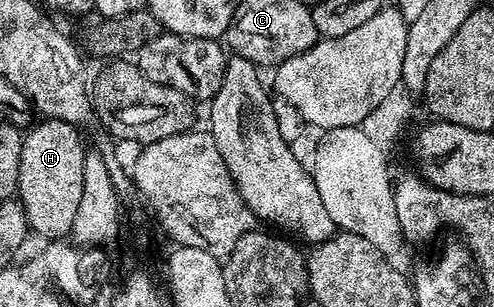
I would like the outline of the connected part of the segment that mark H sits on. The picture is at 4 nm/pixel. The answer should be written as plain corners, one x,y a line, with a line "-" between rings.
43,117
41,121
22,134
16,198
24,208
27,227
33,233
35,230
45,240
62,240
70,234
76,208
80,208
87,147
82,146
79,127
55,118

